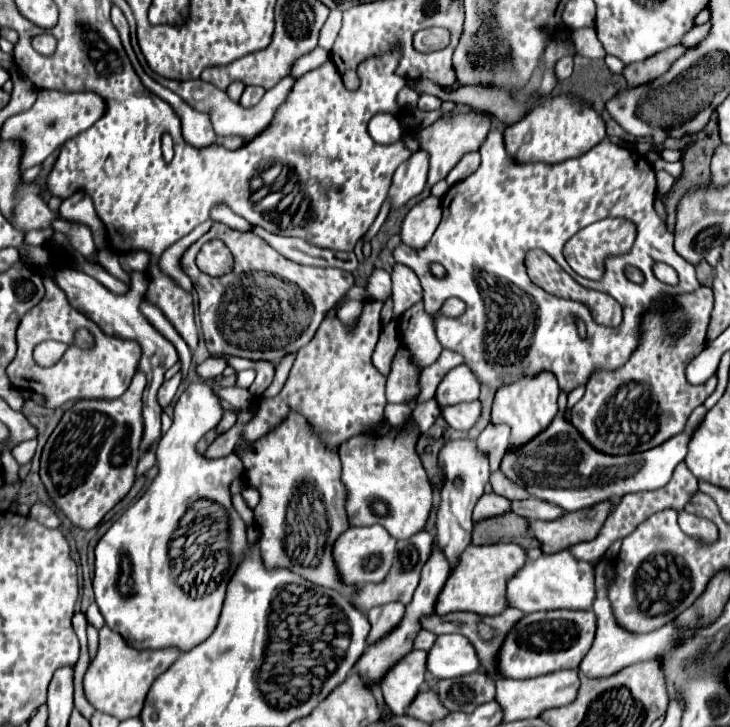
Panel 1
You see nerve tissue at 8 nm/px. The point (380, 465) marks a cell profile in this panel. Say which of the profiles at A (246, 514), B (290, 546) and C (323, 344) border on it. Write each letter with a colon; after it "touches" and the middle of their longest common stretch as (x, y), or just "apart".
A: apart
B: touches (345, 487)
C: touches (355, 436)

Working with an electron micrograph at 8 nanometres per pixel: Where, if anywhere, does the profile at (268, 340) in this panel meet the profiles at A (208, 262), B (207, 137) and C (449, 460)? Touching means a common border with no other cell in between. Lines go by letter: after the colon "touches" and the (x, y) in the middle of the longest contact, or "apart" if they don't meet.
A: touches (229, 251)
B: apart
C: apart

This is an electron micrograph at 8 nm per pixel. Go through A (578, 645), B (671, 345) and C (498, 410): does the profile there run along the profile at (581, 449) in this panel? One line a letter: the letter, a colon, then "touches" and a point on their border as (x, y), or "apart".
A: apart
B: touches (631, 452)
C: touches (533, 438)

